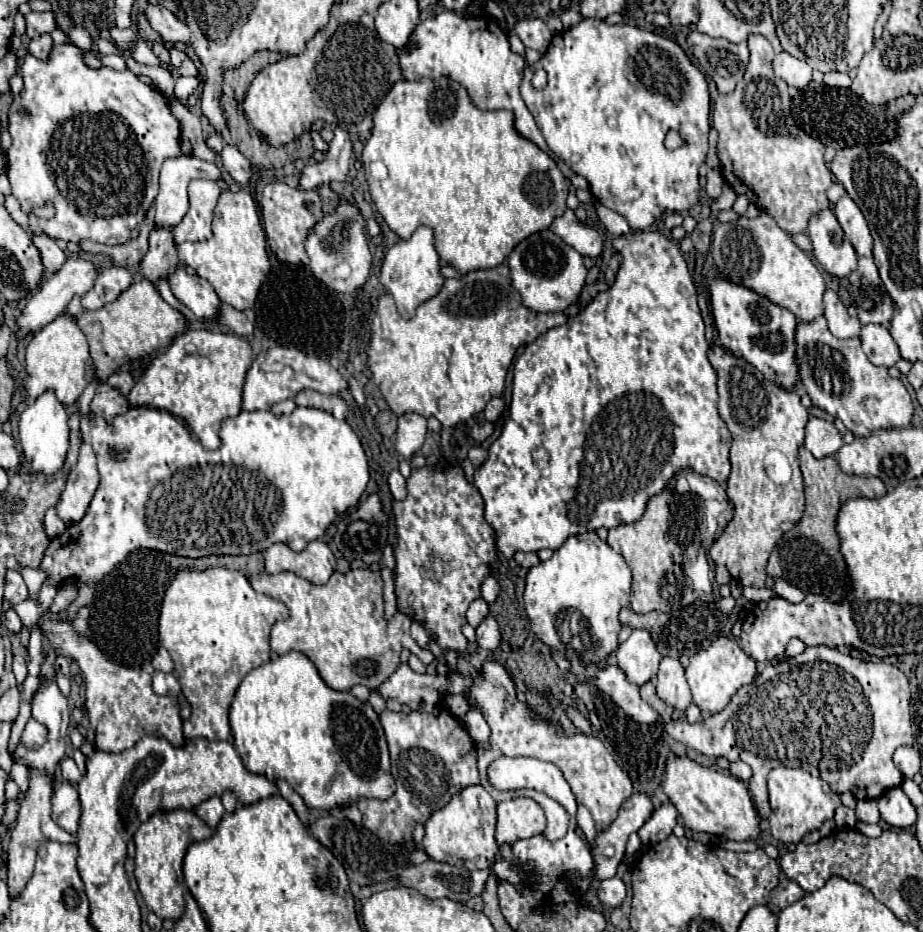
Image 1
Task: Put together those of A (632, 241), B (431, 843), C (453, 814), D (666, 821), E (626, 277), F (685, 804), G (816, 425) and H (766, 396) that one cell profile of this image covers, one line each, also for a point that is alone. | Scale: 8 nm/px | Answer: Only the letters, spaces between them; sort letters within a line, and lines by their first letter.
A E
B C
D
F
G
H

